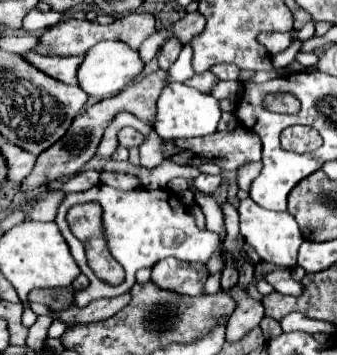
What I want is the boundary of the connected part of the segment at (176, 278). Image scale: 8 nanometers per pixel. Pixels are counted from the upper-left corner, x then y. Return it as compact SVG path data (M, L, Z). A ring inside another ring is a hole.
M173 257L159 261L153 267L151 281L159 285L159 289L175 291L179 295L201 295L203 283L207 281L207 269L199 263L181 263Z

